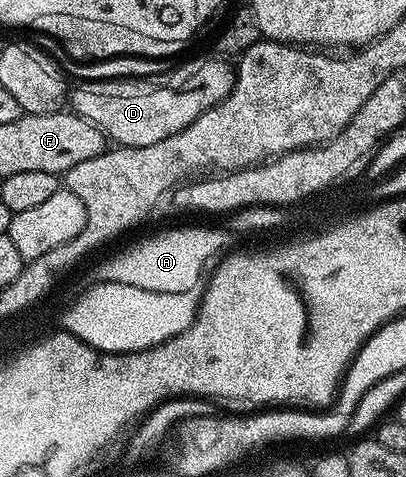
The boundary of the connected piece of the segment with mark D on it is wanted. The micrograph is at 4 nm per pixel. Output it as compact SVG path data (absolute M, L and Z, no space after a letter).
M211 57L147 76L81 81L70 90L71 113L93 122L105 139L113 138L116 146L146 148L146 144L158 144L158 140L166 140L166 136L174 136L194 124L202 112L231 92L236 82L233 67L219 57Z

